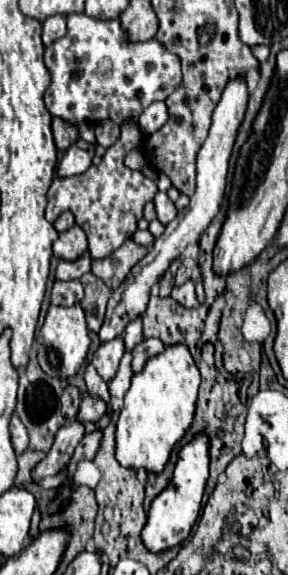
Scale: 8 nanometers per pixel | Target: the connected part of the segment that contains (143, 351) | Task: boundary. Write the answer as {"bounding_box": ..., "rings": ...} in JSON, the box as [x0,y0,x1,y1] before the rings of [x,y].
{"bounding_box":[131,338,165,372],"rings":[[[147,338],[147,340],[139,342],[139,344],[133,348],[133,362],[131,362],[133,372],[143,370],[143,364],[145,364],[151,356],[155,356],[155,354],[159,354],[159,352],[163,352],[163,350],[165,350],[165,346],[163,346],[163,342],[159,342],[159,338]]]}

